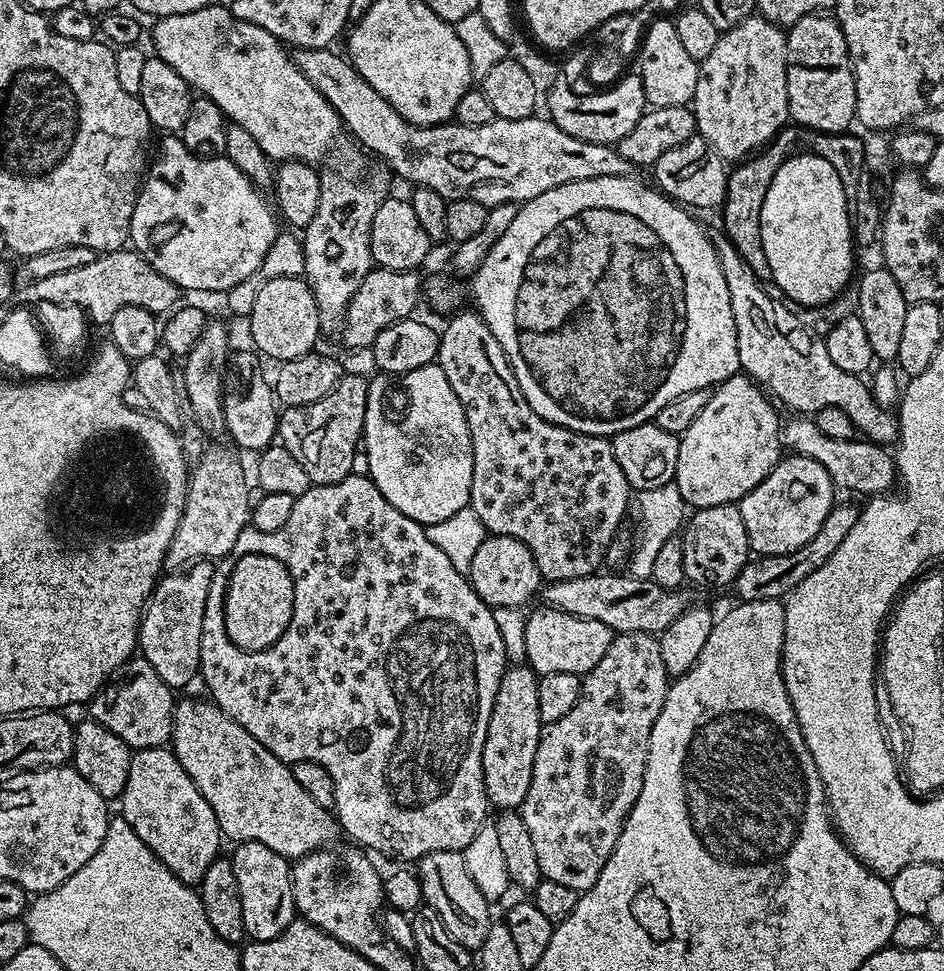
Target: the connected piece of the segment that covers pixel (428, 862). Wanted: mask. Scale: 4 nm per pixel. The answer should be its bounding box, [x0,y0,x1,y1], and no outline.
[414,850,494,950]

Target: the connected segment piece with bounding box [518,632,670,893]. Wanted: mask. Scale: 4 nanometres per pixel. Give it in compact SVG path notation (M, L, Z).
M622 632L613 635L610 642L610 650L602 654L602 662L594 666L580 682L578 702L570 714L558 718L558 722L550 722L540 729L540 741L538 742L538 754L534 754L534 774L530 778L530 790L526 790L526 798L519 806L520 817L526 822L526 830L530 834L534 845L534 851L538 857L540 875L550 882L558 882L559 885L570 886L570 889L582 893L590 890L594 882L598 882L598 874L602 874L602 866L606 866L606 858L614 850L614 842L618 842L618 834L622 834L622 826L634 806L638 802L638 794L642 790L642 778L646 774L646 758L650 746L650 730L654 722L658 722L658 714L662 714L662 706L666 702L670 677L666 666L662 666L662 650L659 639L651 632Z

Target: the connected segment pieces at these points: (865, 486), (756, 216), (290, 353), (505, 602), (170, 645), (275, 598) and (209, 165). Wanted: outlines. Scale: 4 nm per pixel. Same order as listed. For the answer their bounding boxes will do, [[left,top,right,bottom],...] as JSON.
[[782,418,898,498],[722,150,772,282],[247,276,322,362],[466,535,542,609],[138,562,213,690],[220,550,292,650],[130,134,278,294]]

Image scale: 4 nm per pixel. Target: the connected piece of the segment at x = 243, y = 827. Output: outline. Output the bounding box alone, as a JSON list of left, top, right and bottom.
[170,700,342,862]

